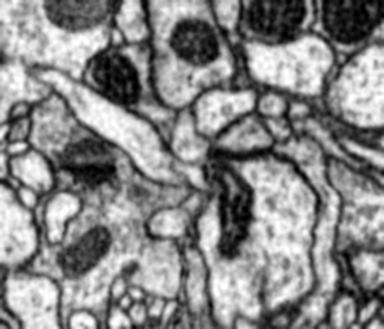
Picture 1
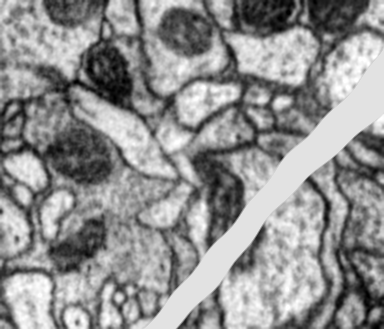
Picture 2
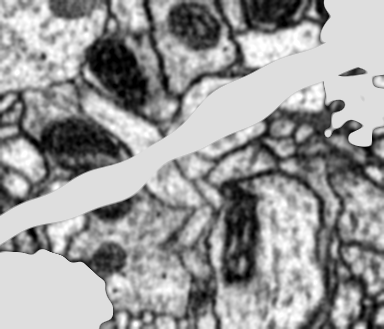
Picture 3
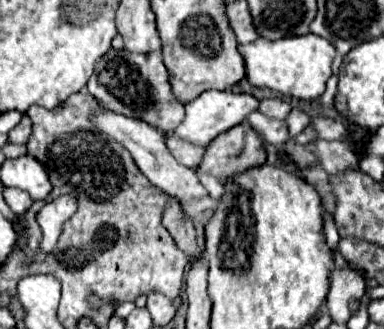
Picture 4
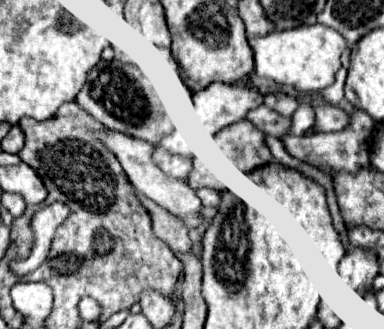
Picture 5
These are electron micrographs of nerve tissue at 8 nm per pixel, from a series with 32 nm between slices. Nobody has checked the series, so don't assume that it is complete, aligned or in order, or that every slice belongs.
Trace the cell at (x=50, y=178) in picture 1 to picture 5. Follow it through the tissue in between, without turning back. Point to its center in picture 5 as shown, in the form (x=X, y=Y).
(x=23, y=180)

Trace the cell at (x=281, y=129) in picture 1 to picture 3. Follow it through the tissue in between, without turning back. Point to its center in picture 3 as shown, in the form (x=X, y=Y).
(x=284, y=148)

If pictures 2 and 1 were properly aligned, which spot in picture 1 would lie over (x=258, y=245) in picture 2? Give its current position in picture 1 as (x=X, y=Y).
(x=248, y=238)

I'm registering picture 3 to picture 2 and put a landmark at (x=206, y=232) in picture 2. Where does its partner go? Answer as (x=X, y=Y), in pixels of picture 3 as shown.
(x=222, y=251)

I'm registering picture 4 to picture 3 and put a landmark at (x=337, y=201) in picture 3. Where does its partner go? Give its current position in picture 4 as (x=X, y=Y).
(x=336, y=198)

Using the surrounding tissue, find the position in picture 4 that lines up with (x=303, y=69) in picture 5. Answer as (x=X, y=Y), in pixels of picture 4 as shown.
(x=295, y=77)

